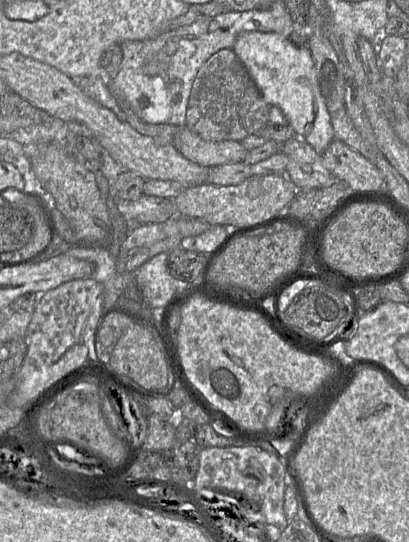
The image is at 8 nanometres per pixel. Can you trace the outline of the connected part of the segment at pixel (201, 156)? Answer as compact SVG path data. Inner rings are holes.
M187 125L179 129L173 140L175 148L188 160L207 167L243 162L248 150L238 141L209 141L193 133Z

